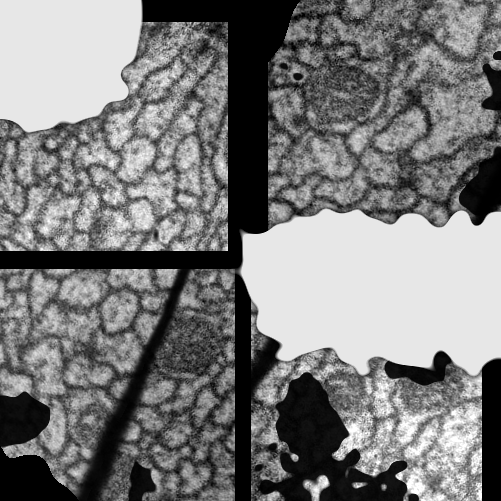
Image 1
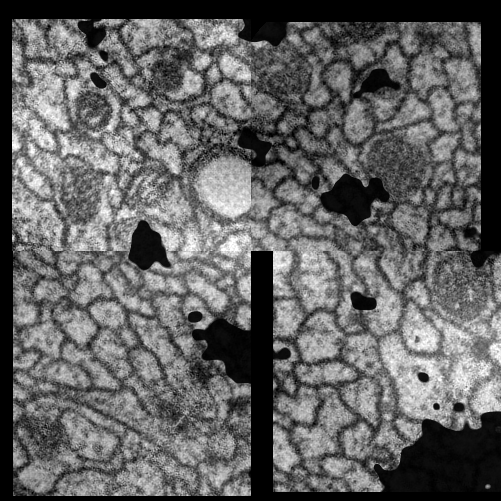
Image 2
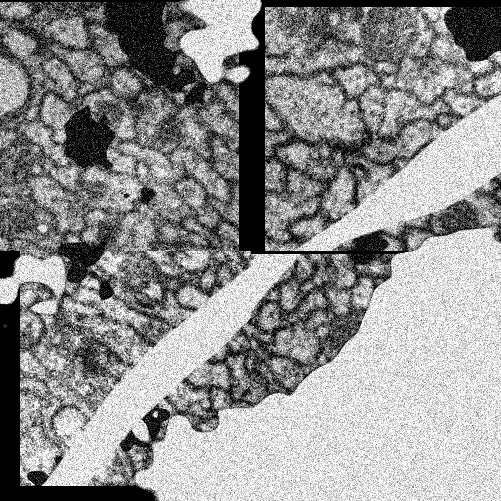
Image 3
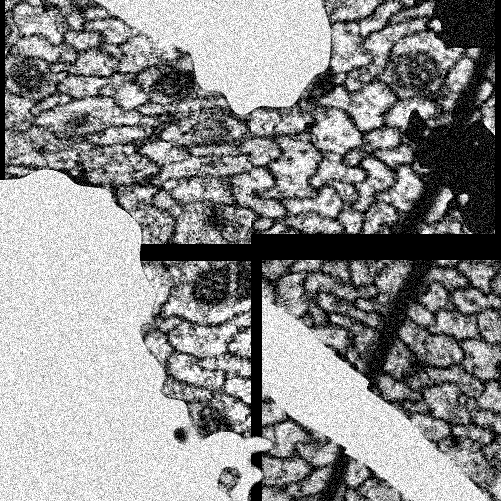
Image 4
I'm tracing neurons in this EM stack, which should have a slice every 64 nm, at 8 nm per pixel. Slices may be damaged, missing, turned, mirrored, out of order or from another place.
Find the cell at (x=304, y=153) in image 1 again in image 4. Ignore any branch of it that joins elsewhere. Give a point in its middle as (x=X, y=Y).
(x=346, y=1)

